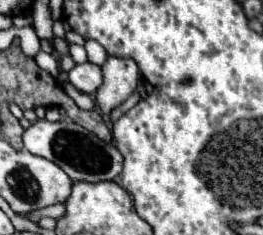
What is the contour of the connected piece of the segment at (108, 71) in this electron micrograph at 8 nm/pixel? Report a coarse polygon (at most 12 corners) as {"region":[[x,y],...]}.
{"region":[[110,56],[96,106],[110,114],[138,86],[140,70],[130,58]]}

